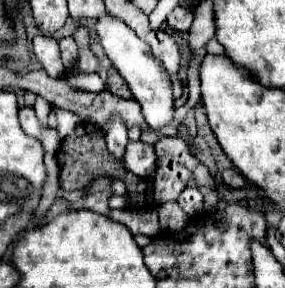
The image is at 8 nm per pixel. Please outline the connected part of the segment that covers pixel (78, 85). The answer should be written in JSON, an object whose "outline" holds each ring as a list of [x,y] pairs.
{"outline":[[[77,75],[77,79],[71,79],[69,85],[71,85],[73,89],[93,91],[93,93],[99,93],[99,91],[105,89],[105,83],[103,83],[103,79],[101,79],[99,75],[87,75],[87,77],[85,77],[85,75],[83,75],[83,77]]]}

